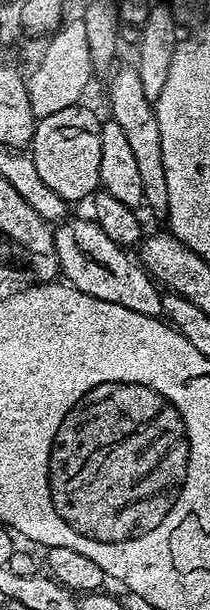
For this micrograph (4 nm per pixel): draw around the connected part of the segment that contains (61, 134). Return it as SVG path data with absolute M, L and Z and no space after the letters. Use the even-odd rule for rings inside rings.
M84 107L67 108L58 110L58 114L39 117L30 145L30 155L38 170L38 178L42 178L42 182L46 182L54 194L69 202L87 201L100 188L102 120Z

